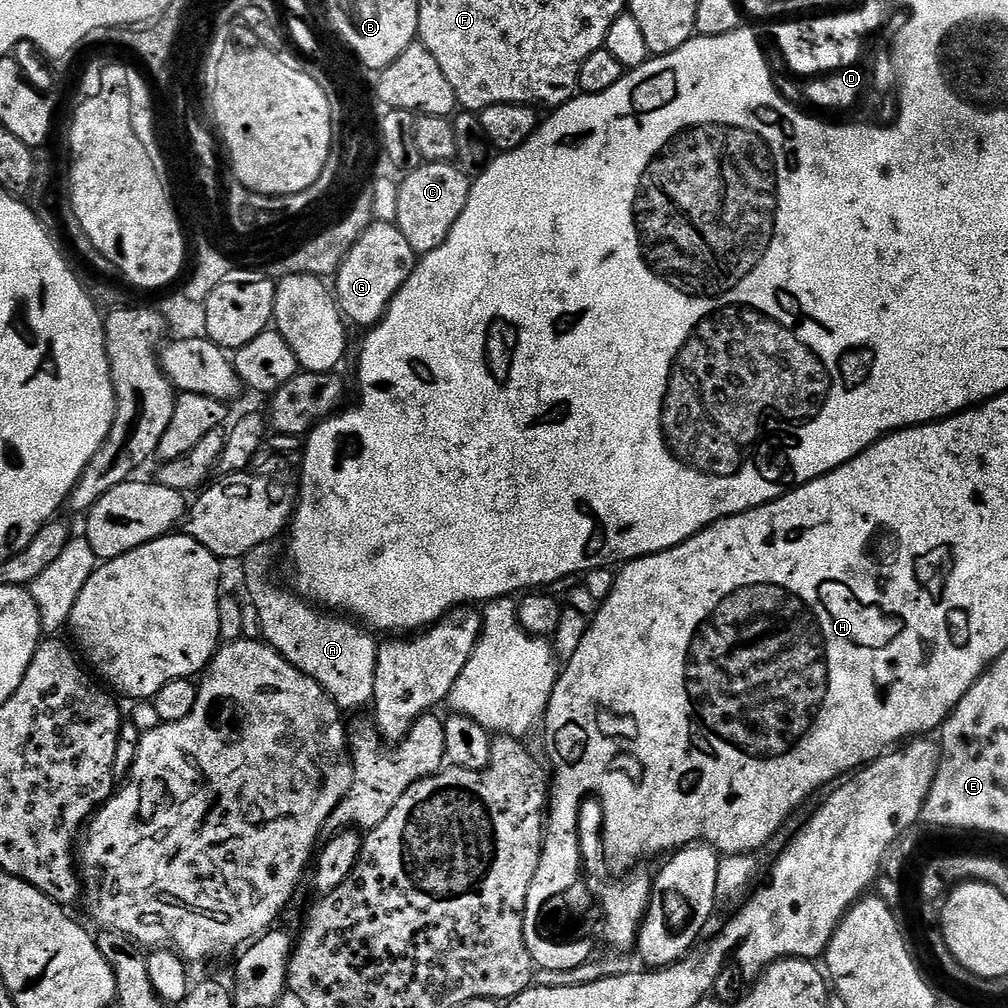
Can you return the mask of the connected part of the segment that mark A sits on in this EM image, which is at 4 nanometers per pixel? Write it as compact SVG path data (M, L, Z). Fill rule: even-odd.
M267 547L256 548L243 561L248 592L252 595L256 620L260 623L259 635L264 643L282 654L290 666L314 678L314 682L326 690L328 697L341 710L369 707L374 694L377 637L359 623L348 618L337 618L309 601L297 598L291 591L279 592L268 577L272 572L272 556L268 551Z

